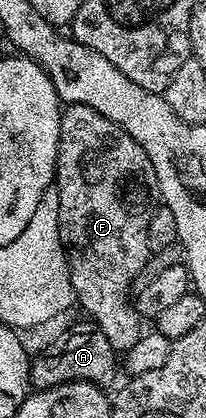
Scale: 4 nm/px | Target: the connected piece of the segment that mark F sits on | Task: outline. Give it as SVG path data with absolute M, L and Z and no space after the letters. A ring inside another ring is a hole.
M67 106L59 115L59 151L53 189L59 194L59 239L67 254L75 302L83 305L87 313L84 315L105 332L105 340L109 340L115 351L129 351L145 333L144 319L135 311L131 293L137 272L145 268L153 253L147 243L147 229L149 216L153 216L161 202L157 172L149 164L145 148L113 120L88 106Z

